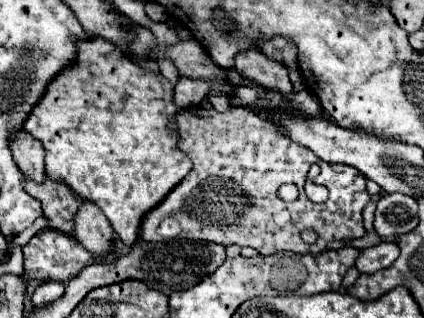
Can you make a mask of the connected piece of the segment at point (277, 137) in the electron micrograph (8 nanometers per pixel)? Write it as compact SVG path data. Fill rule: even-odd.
M232 105L224 113L218 113L216 109L190 107L190 109L182 109L176 115L176 121L178 121L178 137L180 137L178 147L192 159L194 169L182 179L180 185L172 189L172 193L158 207L154 207L144 217L142 221L144 225L140 229L140 241L156 243L156 241L170 241L170 239L182 237L182 239L194 239L194 241L212 241L224 247L236 243L240 247L252 247L260 255L274 255L278 251L318 255L326 251L326 245L332 241L356 239L366 233L362 225L362 215L360 215L368 203L366 177L358 173L354 167L326 163L318 159L308 147L290 141L286 135L278 131L278 127L272 121L258 117L248 107ZM314 163L320 165L320 175L314 179L314 183L324 185L330 191L324 203L312 203L304 193L306 175ZM284 183L294 183L300 189L300 197L294 203L284 203L278 197L278 189ZM308 227L318 231L318 241L314 245L306 245L300 237L300 233Z

